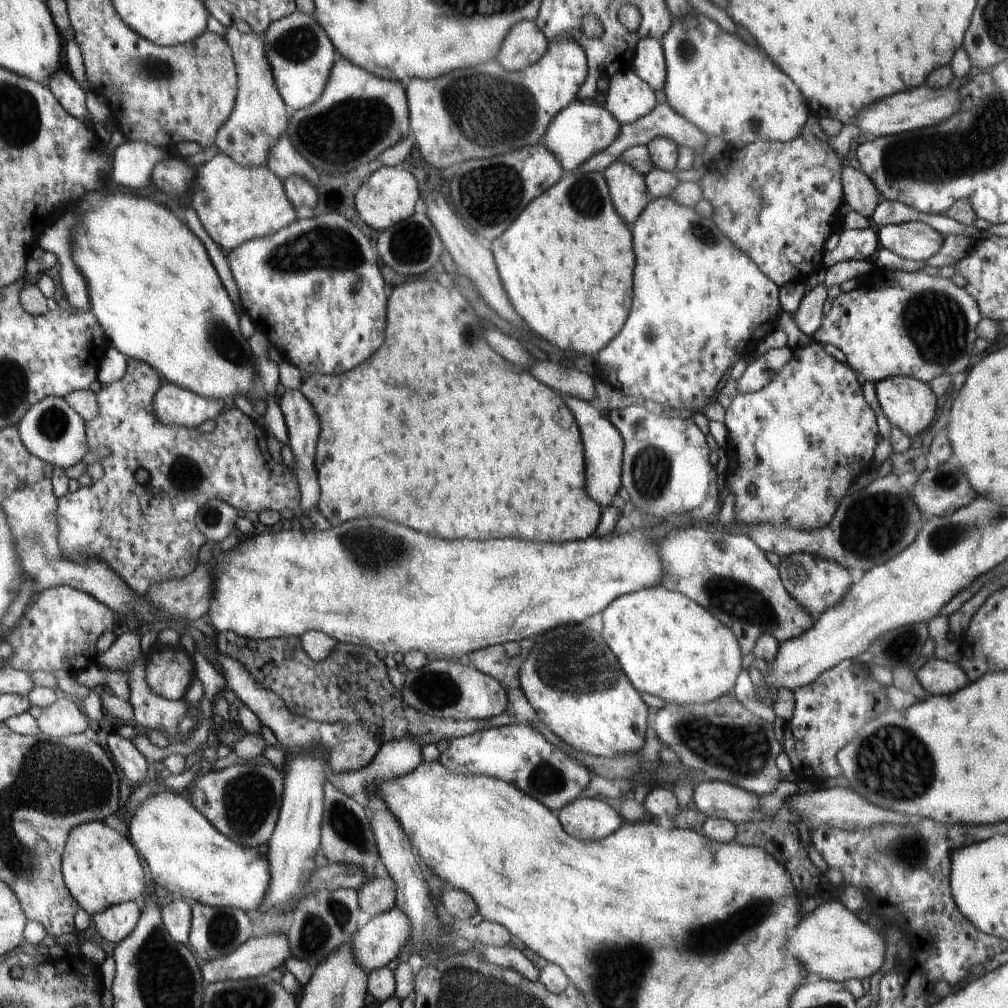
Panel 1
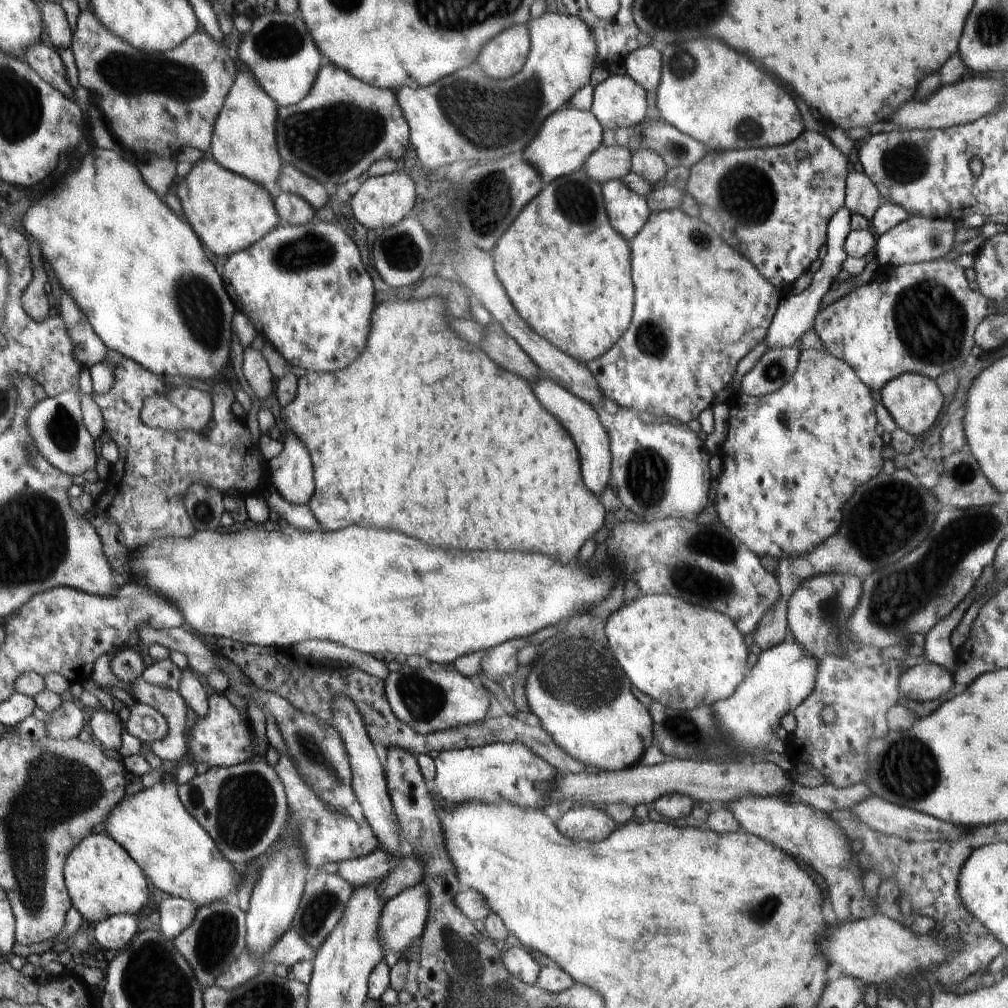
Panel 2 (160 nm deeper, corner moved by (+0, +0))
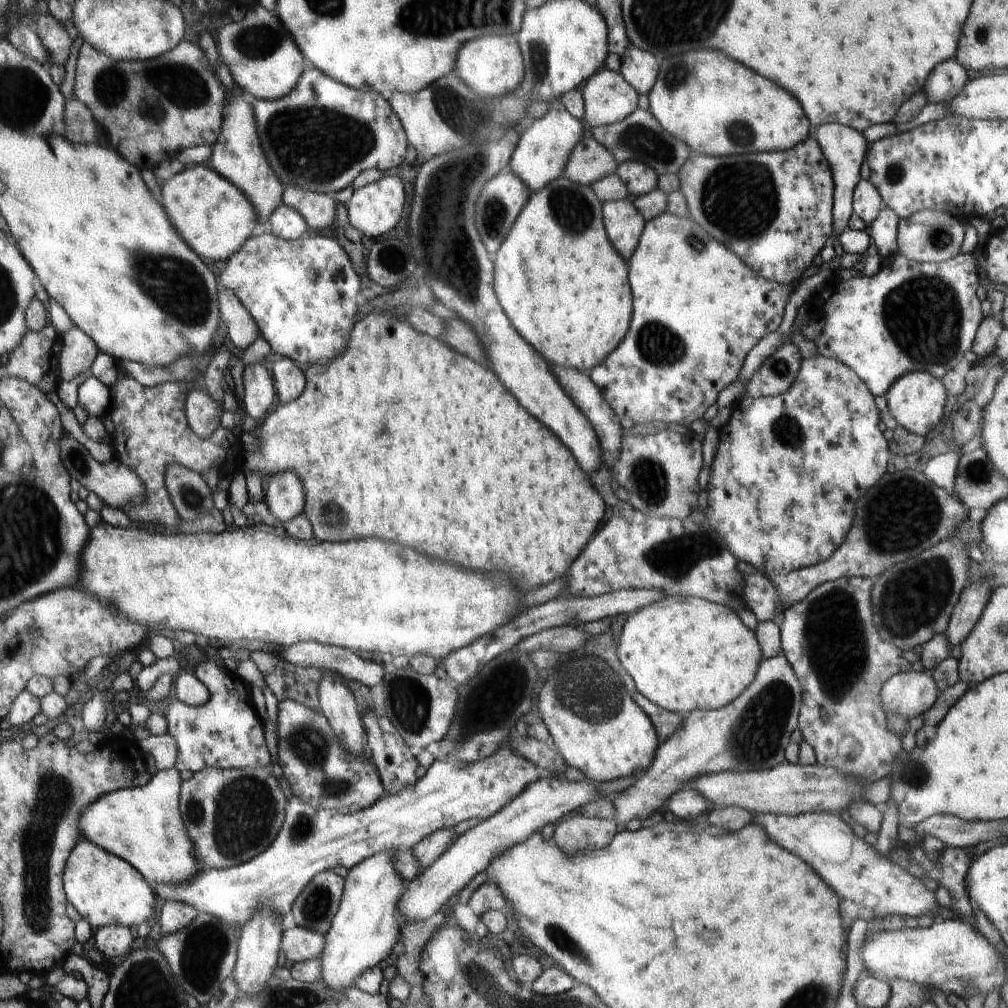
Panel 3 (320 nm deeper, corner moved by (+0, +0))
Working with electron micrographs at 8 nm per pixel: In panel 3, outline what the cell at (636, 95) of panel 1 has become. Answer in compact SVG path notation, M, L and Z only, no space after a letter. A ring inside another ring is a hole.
M602 70L591 78L582 90L585 116L583 121L590 128L612 126L636 112L639 92L623 78L610 70Z

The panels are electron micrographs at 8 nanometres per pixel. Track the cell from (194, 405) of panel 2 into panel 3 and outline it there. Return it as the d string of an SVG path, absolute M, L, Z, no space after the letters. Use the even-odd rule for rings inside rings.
M199 387L189 390L187 398L186 420L191 426L191 431L200 438L209 438L220 426L220 414L215 400Z

